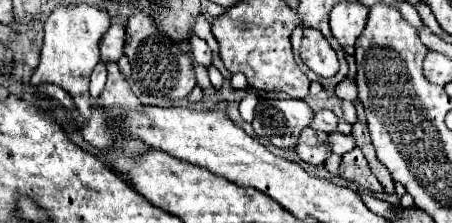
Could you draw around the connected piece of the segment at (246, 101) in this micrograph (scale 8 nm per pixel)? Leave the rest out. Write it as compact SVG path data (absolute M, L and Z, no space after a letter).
M248 92L248 96L244 96L244 98L240 100L240 116L242 116L246 122L252 122L256 102L258 102L258 96L256 96L256 94L250 94L250 92Z

